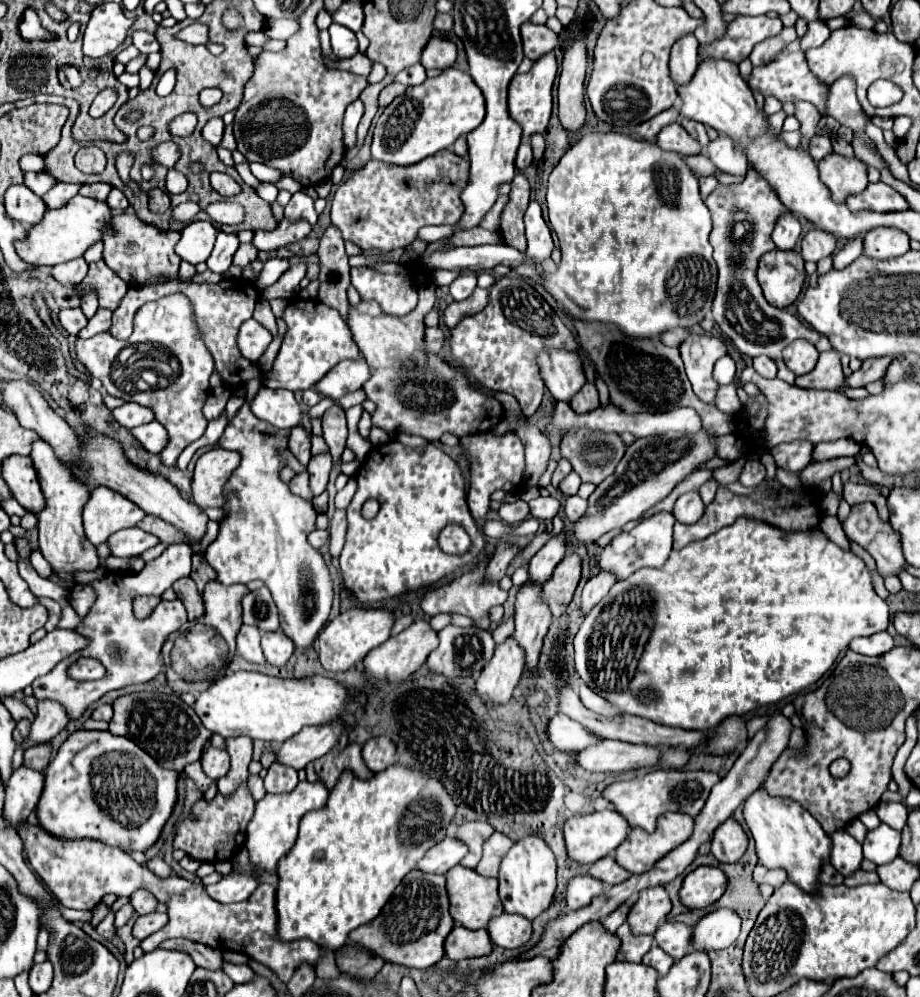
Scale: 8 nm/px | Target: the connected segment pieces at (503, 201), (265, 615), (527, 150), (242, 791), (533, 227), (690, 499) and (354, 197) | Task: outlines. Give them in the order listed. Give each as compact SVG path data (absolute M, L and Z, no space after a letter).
M500 196L500 198L496 200L492 212L488 212L488 214L486 214L486 220L482 220L482 228L492 230L492 232L498 232L498 228L500 228L500 216L502 216L502 210L504 210L504 206L508 204L508 200L510 200L508 196Z
M266 586L246 594L242 598L242 606L244 606L244 616L242 616L244 624L252 624L264 632L278 630L278 610Z
M522 142L518 148L518 156L516 156L516 168L522 170L530 166L530 162L532 162L532 146L528 142Z
M242 784L234 796L224 798L222 794L216 794L216 798L212 802L200 800L194 808L192 814L198 816L198 820L186 818L176 832L174 838L174 848L184 850L188 856L196 858L196 860L204 860L204 862L218 862L218 860L228 860L234 854L240 852L240 848L244 846L244 838L246 838L246 824L250 822L252 814L254 814L254 800L250 798L250 792L246 790L246 784Z
M530 200L530 206L524 216L524 224L526 224L526 238L528 238L526 254L534 258L534 262L548 258L554 248L554 242L550 236L550 228L542 218L540 204L536 200Z
M688 492L688 494L682 494L678 500L676 500L676 506L674 506L674 518L682 524L694 524L702 518L704 514L704 502L702 498L698 496L698 492Z
M452 150L438 152L438 156L428 156L422 164L412 164L410 168L392 168L392 164L378 164L370 160L364 168L356 170L334 194L332 200L332 224L340 230L344 240L354 242L362 250L380 250L390 252L396 248L406 248L416 240L416 232L422 226L440 226L456 224L462 216L462 184L466 184L466 172L470 162L462 156L456 156Z

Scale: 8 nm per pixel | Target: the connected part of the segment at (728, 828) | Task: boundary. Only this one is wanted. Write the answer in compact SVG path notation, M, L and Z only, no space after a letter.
M728 818L712 834L712 854L720 862L738 860L746 852L746 846L748 846L748 836L734 818Z

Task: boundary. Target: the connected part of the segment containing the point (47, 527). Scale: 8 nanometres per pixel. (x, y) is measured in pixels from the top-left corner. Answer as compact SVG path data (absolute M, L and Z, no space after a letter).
M44 440L32 442L30 458L34 460L34 468L38 472L38 480L46 496L46 508L40 514L36 514L38 530L40 530L40 552L46 558L46 562L52 566L52 572L62 580L62 588L66 590L66 598L70 600L72 596L70 592L76 586L74 574L82 570L88 572L88 570L98 568L96 546L92 546L86 540L86 534L82 528L82 506L88 500L90 488L74 480L74 476L70 476L68 468L60 464L60 460L54 456L52 448Z

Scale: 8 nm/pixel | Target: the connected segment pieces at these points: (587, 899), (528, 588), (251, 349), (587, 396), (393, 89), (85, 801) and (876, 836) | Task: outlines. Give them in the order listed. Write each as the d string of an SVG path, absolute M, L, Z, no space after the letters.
M590 874L586 876L576 876L574 880L570 880L568 884L568 892L566 892L566 902L570 910L578 910L588 906L596 896L604 896L606 888L598 878L592 878Z
M524 584L516 596L516 628L512 638L518 642L518 646L524 650L526 656L526 668L530 672L536 670L540 650L542 650L542 640L548 632L550 626L550 610L546 608L542 596L540 596L540 586L534 584Z
M246 320L238 334L238 346L244 358L258 362L258 358L266 352L268 344L272 342L272 334L256 320Z
M584 384L584 388L574 396L574 400L570 400L570 406L576 414L586 414L596 410L598 404L598 390L594 384Z
M392 82L392 84L388 84L382 92L380 92L380 98L378 98L378 102L380 102L380 108L386 108L394 98L398 98L398 94L404 94L404 90L408 90L408 86L404 86L404 84L398 84L398 82Z
M78 730L62 742L58 754L44 770L44 790L36 806L38 824L42 830L60 840L88 838L100 840L108 846L116 846L124 852L146 852L158 842L168 818L172 816L172 810L178 800L178 778L180 774L176 770L162 768L152 756L148 756L128 738L100 730Z
M880 824L876 830L870 830L864 840L864 858L874 862L876 866L888 864L898 856L900 848L900 832L892 830L886 824Z

